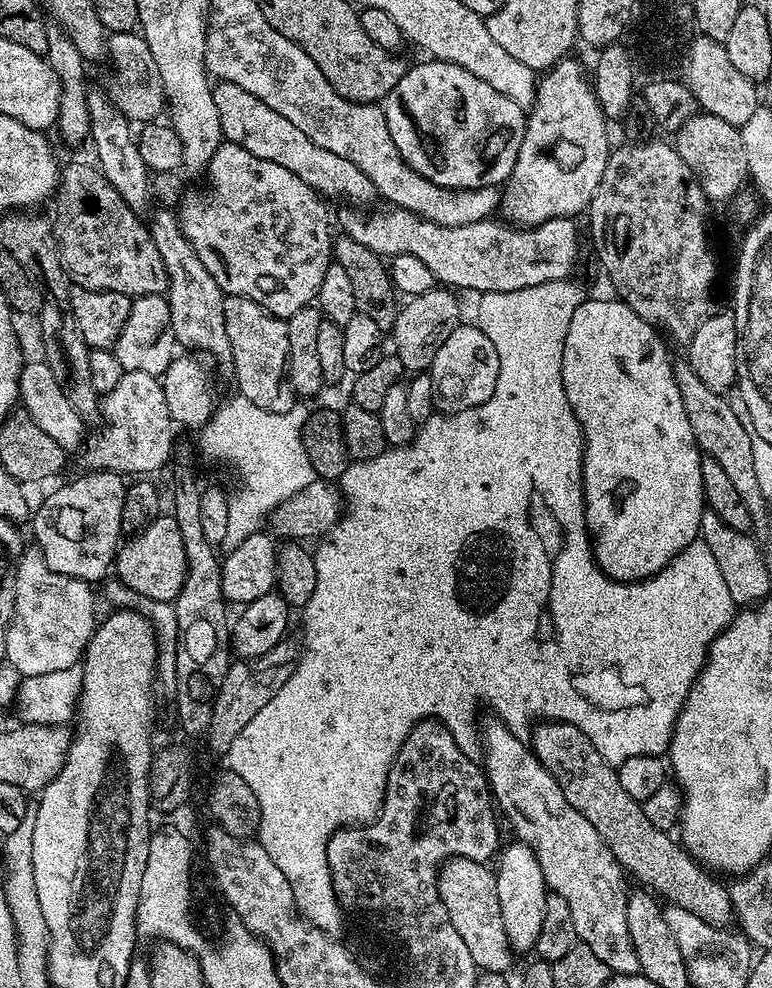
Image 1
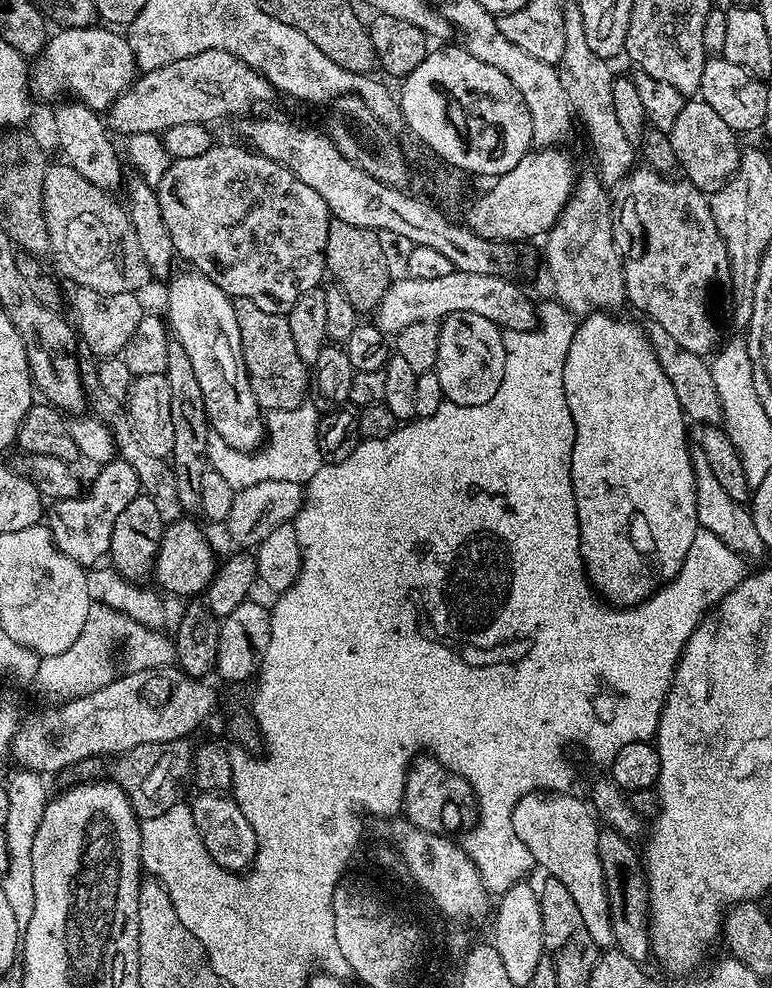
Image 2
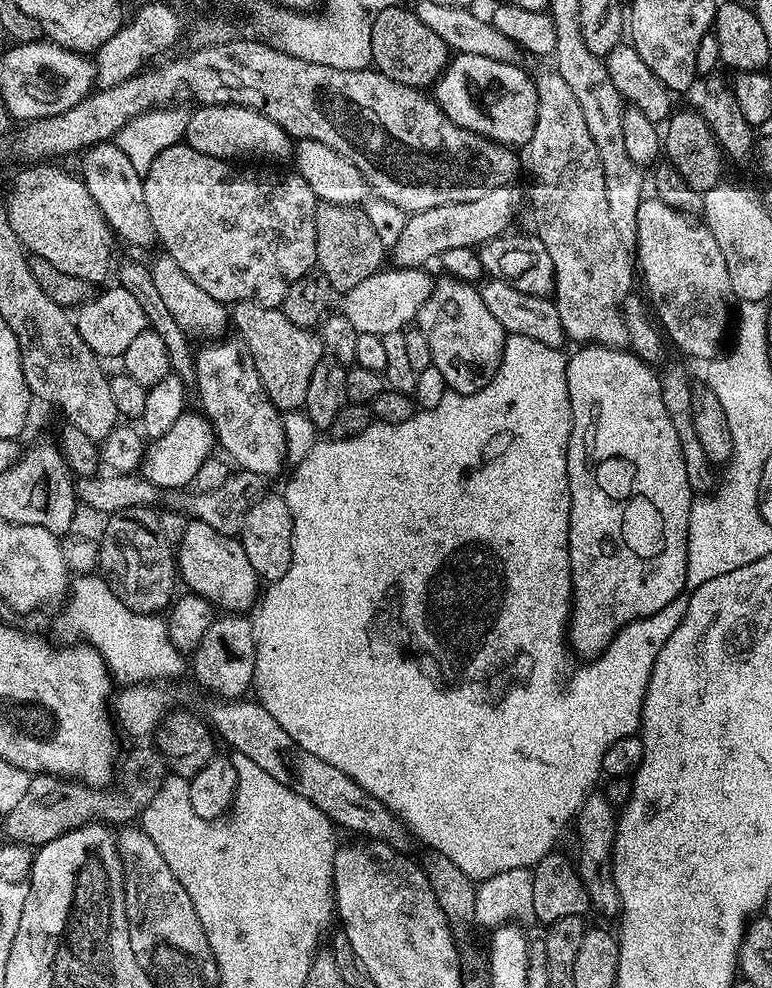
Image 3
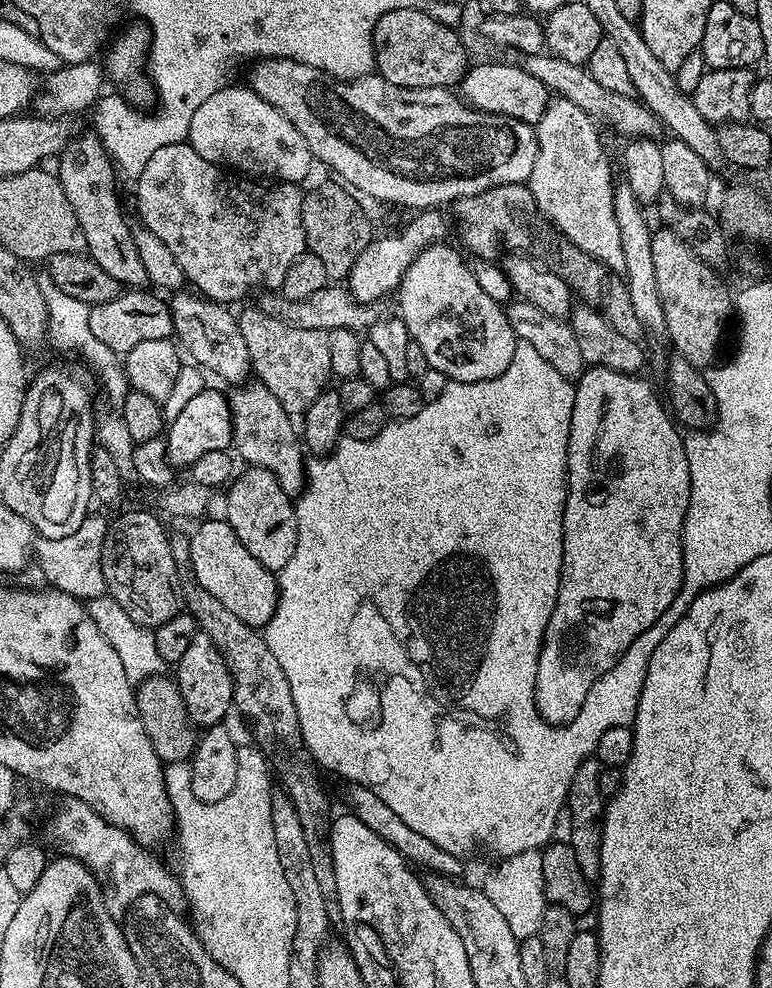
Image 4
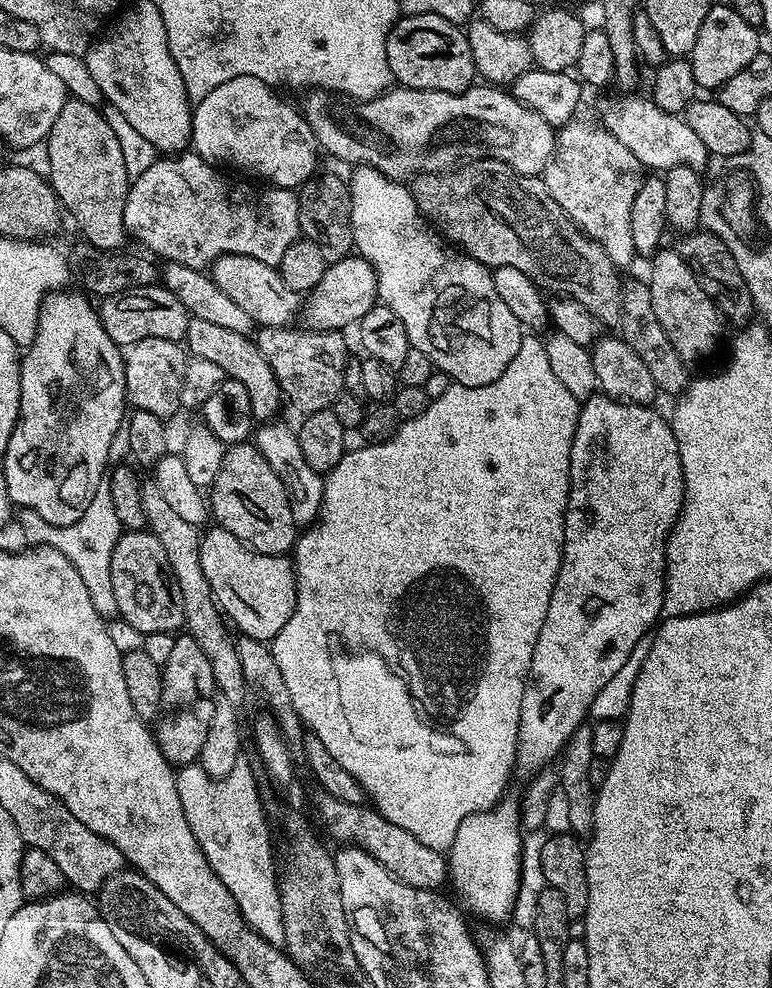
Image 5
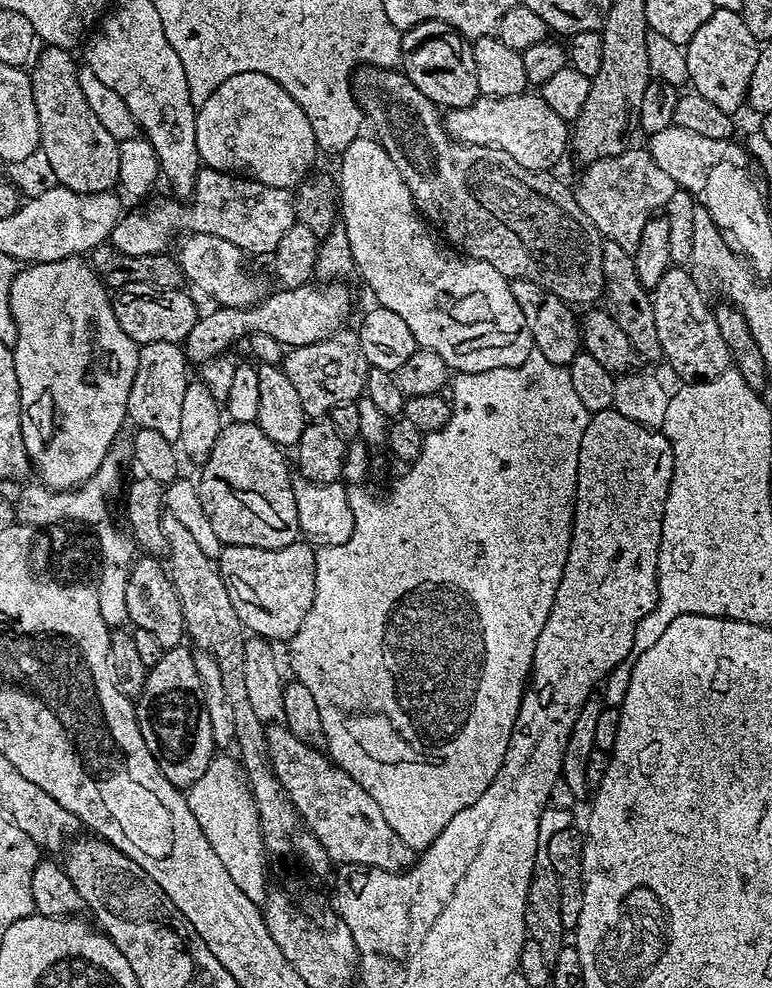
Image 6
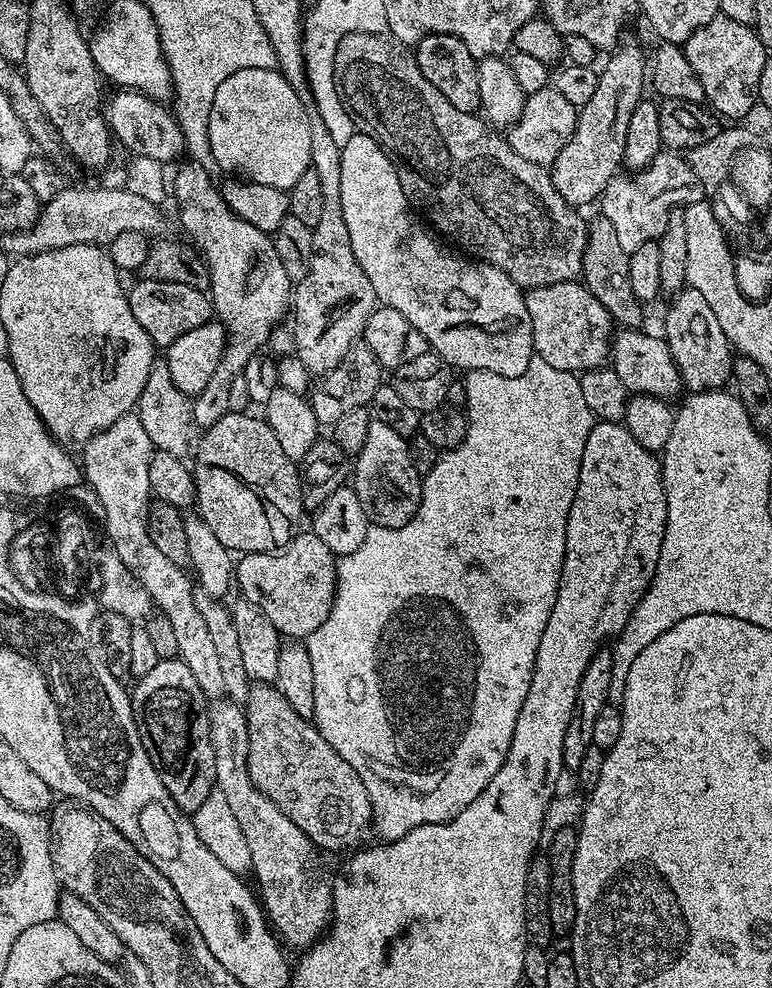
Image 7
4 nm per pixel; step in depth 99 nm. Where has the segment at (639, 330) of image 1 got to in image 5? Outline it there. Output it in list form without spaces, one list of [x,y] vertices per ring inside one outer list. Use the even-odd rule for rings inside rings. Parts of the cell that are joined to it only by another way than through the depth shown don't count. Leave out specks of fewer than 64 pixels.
[[[597,394],[580,406],[578,426],[574,430],[572,449],[570,450],[570,470],[568,471],[568,505],[564,515],[564,557],[560,563],[560,573],[554,586],[554,594],[550,594],[550,610],[546,610],[546,622],[542,622],[542,630],[538,634],[538,642],[534,642],[534,654],[528,667],[528,682],[522,694],[522,710],[518,726],[518,744],[516,755],[519,767],[543,769],[548,763],[555,761],[564,750],[564,743],[578,730],[581,724],[589,719],[594,698],[626,666],[626,658],[638,646],[638,638],[649,635],[657,627],[662,616],[664,601],[664,547],[668,544],[668,533],[680,516],[680,508],[684,504],[684,475],[682,474],[682,458],[678,454],[678,442],[672,433],[672,425],[655,412],[655,407],[647,404],[623,404],[621,400],[611,400],[609,396]]]

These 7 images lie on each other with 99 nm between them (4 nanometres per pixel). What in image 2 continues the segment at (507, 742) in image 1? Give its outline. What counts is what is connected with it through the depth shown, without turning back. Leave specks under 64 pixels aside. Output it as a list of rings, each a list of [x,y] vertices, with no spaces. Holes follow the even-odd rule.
[[[534,792],[517,802],[513,812],[513,824],[514,830],[533,854],[535,863],[540,868],[544,867],[551,879],[562,882],[562,886],[570,890],[578,906],[583,931],[588,932],[590,938],[594,938],[597,948],[608,950],[614,945],[614,930],[602,862],[598,858],[601,829],[596,828],[597,817],[585,801],[584,804],[576,794]]]

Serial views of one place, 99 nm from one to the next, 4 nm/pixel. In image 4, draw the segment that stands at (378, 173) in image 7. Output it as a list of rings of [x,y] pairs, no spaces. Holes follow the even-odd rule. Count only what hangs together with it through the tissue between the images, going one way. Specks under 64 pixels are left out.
[[[448,242],[434,243],[412,259],[400,280],[399,296],[398,315],[406,322],[412,342],[422,346],[428,367],[442,370],[449,381],[486,382],[498,378],[510,366],[517,339],[507,311],[478,286],[471,263],[464,261]]]

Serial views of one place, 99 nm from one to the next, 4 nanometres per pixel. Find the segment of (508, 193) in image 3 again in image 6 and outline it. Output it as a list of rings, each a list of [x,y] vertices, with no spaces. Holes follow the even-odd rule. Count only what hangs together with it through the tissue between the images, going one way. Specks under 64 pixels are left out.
[[[309,282],[297,288],[280,288],[273,296],[272,293],[267,295],[251,308],[213,307],[213,312],[208,312],[205,316],[203,313],[197,319],[194,330],[190,330],[188,337],[182,341],[185,357],[193,365],[199,366],[216,356],[225,355],[229,351],[228,347],[235,340],[243,341],[254,334],[270,334],[270,338],[278,338],[278,342],[288,350],[298,346],[310,346],[314,342],[324,340],[345,327],[344,319],[347,318],[348,311],[352,308],[352,296],[346,287],[348,286],[340,282]]]

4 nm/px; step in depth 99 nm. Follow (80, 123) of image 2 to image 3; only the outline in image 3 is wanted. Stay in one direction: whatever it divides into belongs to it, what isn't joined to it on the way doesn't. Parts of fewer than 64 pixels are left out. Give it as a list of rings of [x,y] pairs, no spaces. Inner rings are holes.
[[[105,142],[85,148],[79,160],[78,175],[86,190],[90,190],[90,198],[94,198],[98,210],[102,210],[113,233],[119,239],[121,236],[132,248],[148,248],[151,244],[155,245],[157,239],[154,222],[150,222],[150,210],[146,210],[144,177],[141,172],[134,170],[130,158],[122,154],[115,142]]]

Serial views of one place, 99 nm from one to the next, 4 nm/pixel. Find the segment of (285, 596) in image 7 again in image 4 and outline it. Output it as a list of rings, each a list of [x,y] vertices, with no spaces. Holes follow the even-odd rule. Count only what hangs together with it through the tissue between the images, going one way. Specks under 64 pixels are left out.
[[[205,519],[200,522],[205,524],[198,525],[196,533],[191,533],[190,561],[193,562],[194,574],[197,581],[235,617],[253,629],[263,629],[270,622],[276,603],[280,600],[277,577],[269,568],[262,566],[262,562],[258,562],[258,558],[254,558],[246,546],[242,546],[227,519],[219,519]]]

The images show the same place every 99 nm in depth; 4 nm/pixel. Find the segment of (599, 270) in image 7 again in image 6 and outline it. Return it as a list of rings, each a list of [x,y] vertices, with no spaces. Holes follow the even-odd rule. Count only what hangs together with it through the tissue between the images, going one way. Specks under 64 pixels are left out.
[[[604,240],[602,250],[602,274],[604,275],[603,299],[608,300],[606,310],[618,322],[618,330],[630,338],[630,346],[636,351],[637,357],[643,360],[664,360],[662,342],[658,342],[658,329],[654,323],[654,306],[652,293],[638,282],[638,270],[634,270],[632,253],[622,250],[616,240]]]

